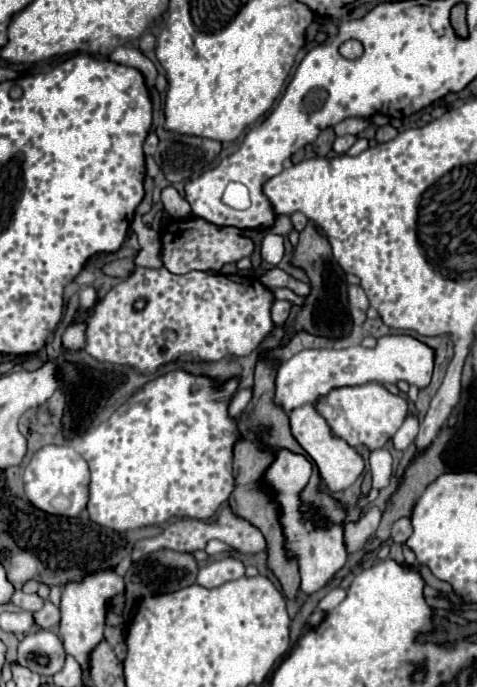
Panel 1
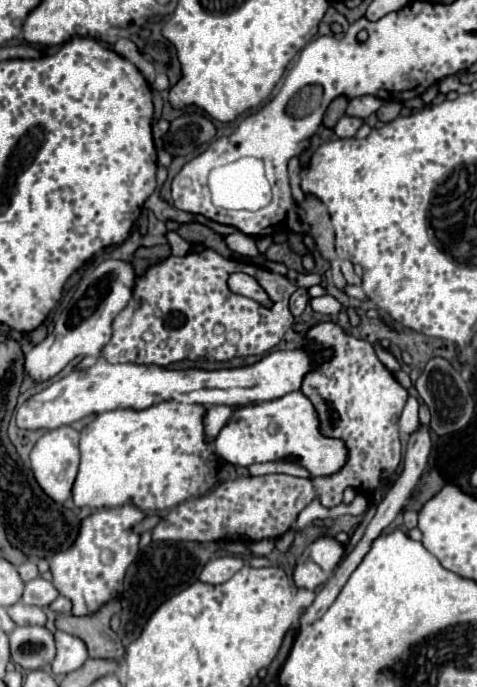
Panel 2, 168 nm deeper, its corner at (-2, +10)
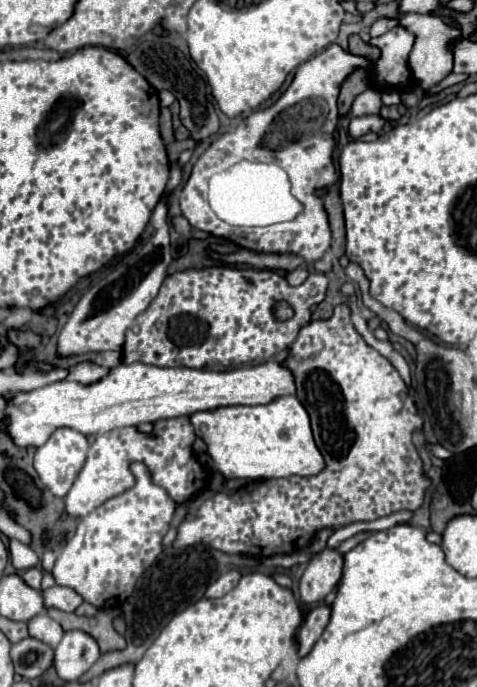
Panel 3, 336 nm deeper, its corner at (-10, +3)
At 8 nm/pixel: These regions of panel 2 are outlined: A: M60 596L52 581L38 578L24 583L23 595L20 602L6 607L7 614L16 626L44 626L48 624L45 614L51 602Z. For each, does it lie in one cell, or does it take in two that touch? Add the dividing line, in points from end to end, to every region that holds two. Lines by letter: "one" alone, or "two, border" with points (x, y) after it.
A: two, border (20, 601), (38, 605), (46, 610)

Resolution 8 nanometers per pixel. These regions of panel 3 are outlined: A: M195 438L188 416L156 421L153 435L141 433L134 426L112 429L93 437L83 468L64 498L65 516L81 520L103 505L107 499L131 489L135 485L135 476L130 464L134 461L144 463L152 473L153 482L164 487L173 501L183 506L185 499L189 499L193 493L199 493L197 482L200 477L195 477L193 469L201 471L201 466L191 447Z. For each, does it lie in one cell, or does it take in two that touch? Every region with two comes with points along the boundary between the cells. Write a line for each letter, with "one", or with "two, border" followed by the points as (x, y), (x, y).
A: one

